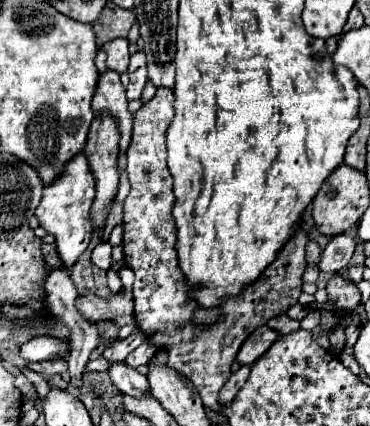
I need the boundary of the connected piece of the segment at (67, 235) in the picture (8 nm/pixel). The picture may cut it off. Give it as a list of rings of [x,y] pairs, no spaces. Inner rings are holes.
[[[78,153],[58,175],[58,179],[50,185],[44,187],[44,195],[40,205],[36,207],[36,217],[40,221],[40,227],[44,227],[48,233],[56,237],[56,247],[60,253],[60,259],[64,261],[66,269],[70,269],[80,253],[88,247],[92,233],[94,233],[94,223],[90,219],[90,207],[96,197],[96,181],[90,171],[88,159],[84,153]]]

